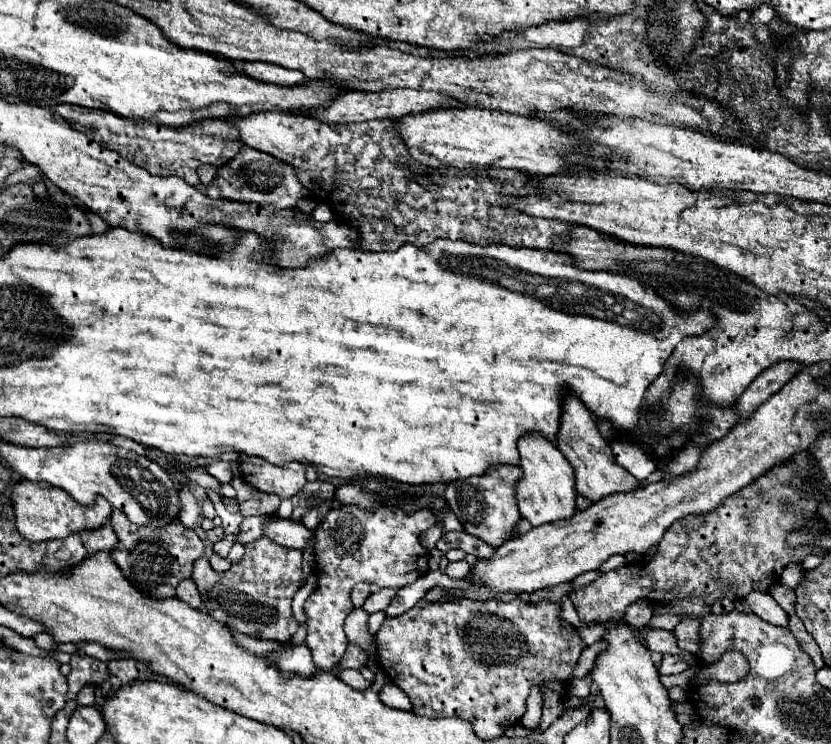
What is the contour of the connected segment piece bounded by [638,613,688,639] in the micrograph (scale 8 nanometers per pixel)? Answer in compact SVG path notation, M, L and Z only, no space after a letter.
M666 613L666 615L654 615L654 617L650 619L650 623L648 623L642 631L638 631L638 639L642 639L642 635L644 635L648 629L652 629L652 627L660 627L660 629L672 631L684 617L688 617L688 615L670 615L670 613Z

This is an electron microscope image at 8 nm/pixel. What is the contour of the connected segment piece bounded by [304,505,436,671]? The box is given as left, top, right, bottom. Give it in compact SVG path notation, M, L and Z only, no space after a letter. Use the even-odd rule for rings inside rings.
M340 505L324 517L324 523L314 533L316 589L304 603L308 625L306 645L312 651L314 663L322 671L330 671L348 647L342 627L352 611L352 583L374 583L382 589L402 589L414 583L428 571L428 551L420 545L420 533L434 525L434 515L428 509L406 513L396 507L358 509L356 505Z

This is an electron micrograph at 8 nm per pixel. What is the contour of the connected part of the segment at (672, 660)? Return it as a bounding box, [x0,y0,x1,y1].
[662,655,690,675]

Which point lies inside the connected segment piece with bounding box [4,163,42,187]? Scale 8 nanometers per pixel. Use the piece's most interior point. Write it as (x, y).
(28, 172)

